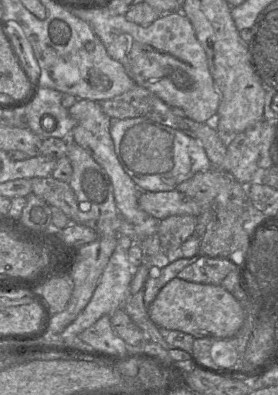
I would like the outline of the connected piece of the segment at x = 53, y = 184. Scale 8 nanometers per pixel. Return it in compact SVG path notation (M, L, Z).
M47 177L31 178L32 193L44 199L50 206L60 208L71 220L71 223L77 223L79 203L75 193L68 182Z

